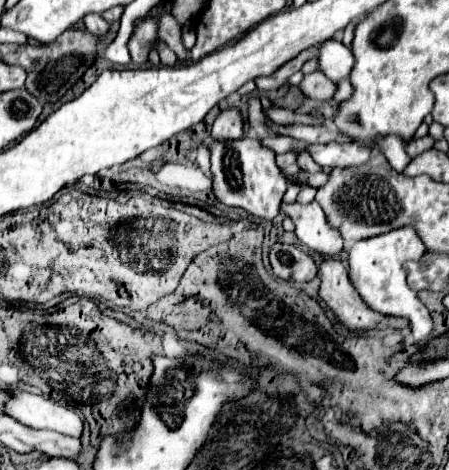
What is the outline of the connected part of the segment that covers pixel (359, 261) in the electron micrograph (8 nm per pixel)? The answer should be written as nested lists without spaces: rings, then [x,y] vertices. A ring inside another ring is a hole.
[[[409,225],[393,229],[393,231],[383,233],[383,235],[361,239],[349,249],[351,279],[353,279],[353,285],[355,285],[357,293],[361,295],[361,299],[371,309],[375,309],[375,311],[379,311],[383,315],[407,319],[411,323],[409,325],[411,327],[411,335],[413,335],[417,345],[423,345],[423,343],[429,341],[431,329],[433,329],[433,321],[431,321],[431,315],[425,309],[425,305],[417,299],[417,295],[405,283],[403,263],[405,261],[413,261],[413,259],[421,259],[423,253],[425,253],[425,245],[419,239],[415,227],[409,227]]]

